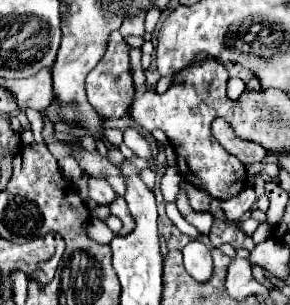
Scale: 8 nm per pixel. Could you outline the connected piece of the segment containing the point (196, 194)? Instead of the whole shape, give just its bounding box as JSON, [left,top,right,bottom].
[179,181,213,213]

